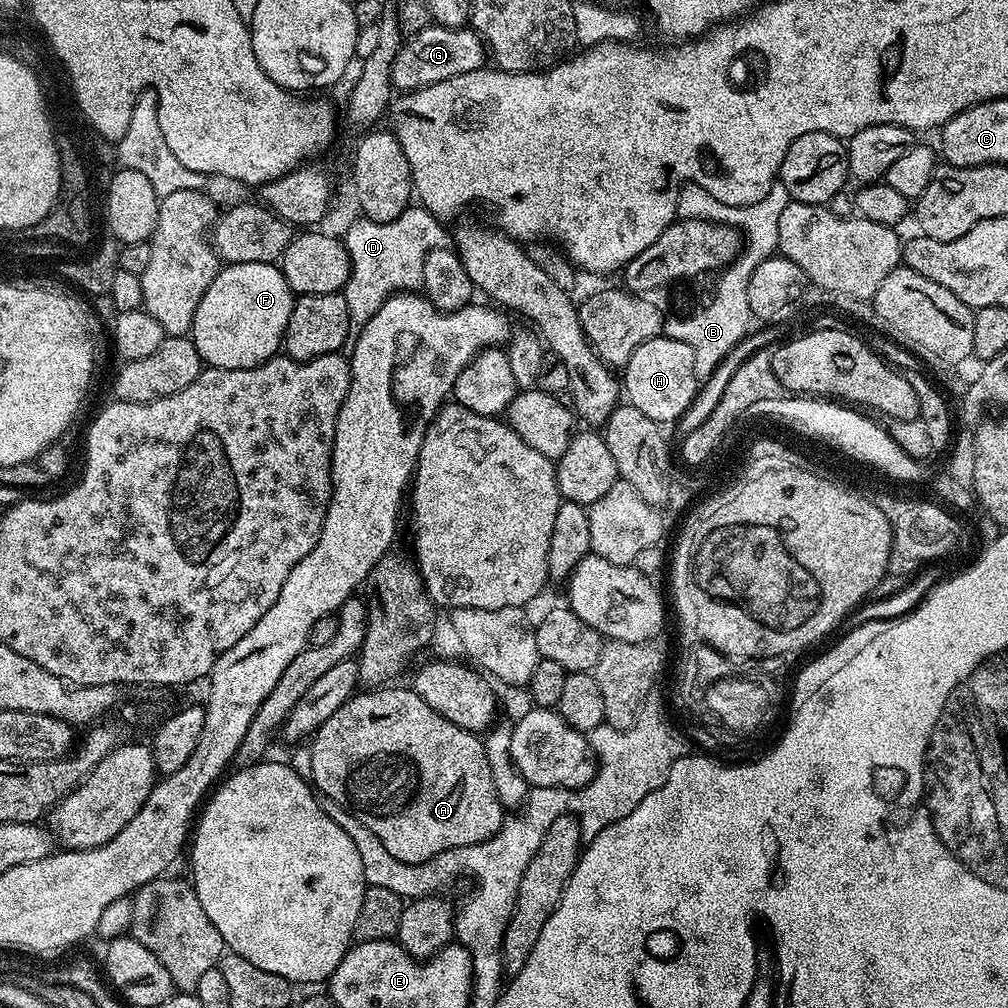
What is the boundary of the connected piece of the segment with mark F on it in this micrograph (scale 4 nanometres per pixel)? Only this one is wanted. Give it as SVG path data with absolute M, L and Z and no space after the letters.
M246 262L221 267L202 294L190 339L201 361L213 368L253 368L281 351L294 293L276 264Z

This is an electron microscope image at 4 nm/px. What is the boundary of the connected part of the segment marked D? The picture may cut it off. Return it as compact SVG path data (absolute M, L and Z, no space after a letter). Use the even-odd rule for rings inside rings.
M410 206L398 218L390 222L374 222L367 218L359 218L348 228L348 233L343 233L342 239L346 250L350 254L352 269L350 278L346 282L343 296L346 298L346 310L350 314L350 333L358 334L378 314L378 310L391 296L397 292L416 290L421 287L422 277L420 275L420 265L430 254L430 250L435 248L446 248L450 244L450 232L447 232L443 223L429 218L428 211L422 206Z

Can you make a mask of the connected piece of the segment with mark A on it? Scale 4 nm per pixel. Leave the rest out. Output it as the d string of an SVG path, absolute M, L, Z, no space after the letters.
M380 686L353 694L310 740L311 783L321 797L338 802L370 834L374 834L407 864L425 864L430 858L451 848L465 848L486 842L500 830L506 810L500 804L492 781L492 767L486 758L484 741L479 735L438 714L411 687Z

